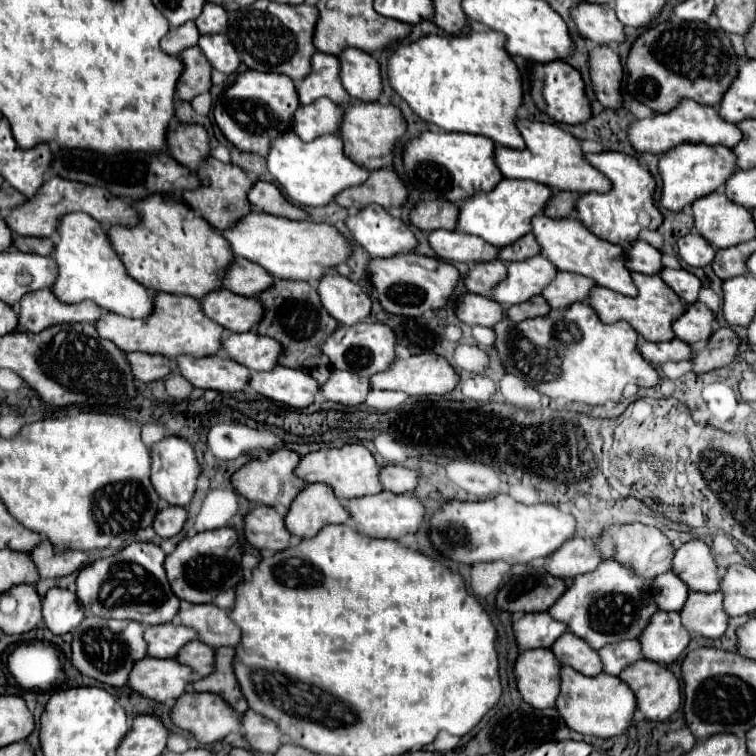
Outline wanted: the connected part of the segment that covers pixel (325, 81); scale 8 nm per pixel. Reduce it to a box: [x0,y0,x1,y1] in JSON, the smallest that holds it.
[297,53,349,107]

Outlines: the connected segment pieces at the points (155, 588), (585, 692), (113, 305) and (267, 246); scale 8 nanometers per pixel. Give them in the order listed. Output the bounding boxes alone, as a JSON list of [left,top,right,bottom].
[[77,543,179,625],[555,667,637,739],[53,213,153,319],[223,211,353,283]]

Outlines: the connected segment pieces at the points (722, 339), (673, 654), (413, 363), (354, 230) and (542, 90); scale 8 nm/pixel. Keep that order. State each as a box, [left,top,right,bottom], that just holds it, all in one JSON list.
[[693,327,739,373],[639,611,691,665],[371,353,459,395],[347,205,419,257],[531,61,591,125]]

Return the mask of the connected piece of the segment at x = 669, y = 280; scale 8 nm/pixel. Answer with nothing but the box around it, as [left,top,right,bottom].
[659,269,701,305]

